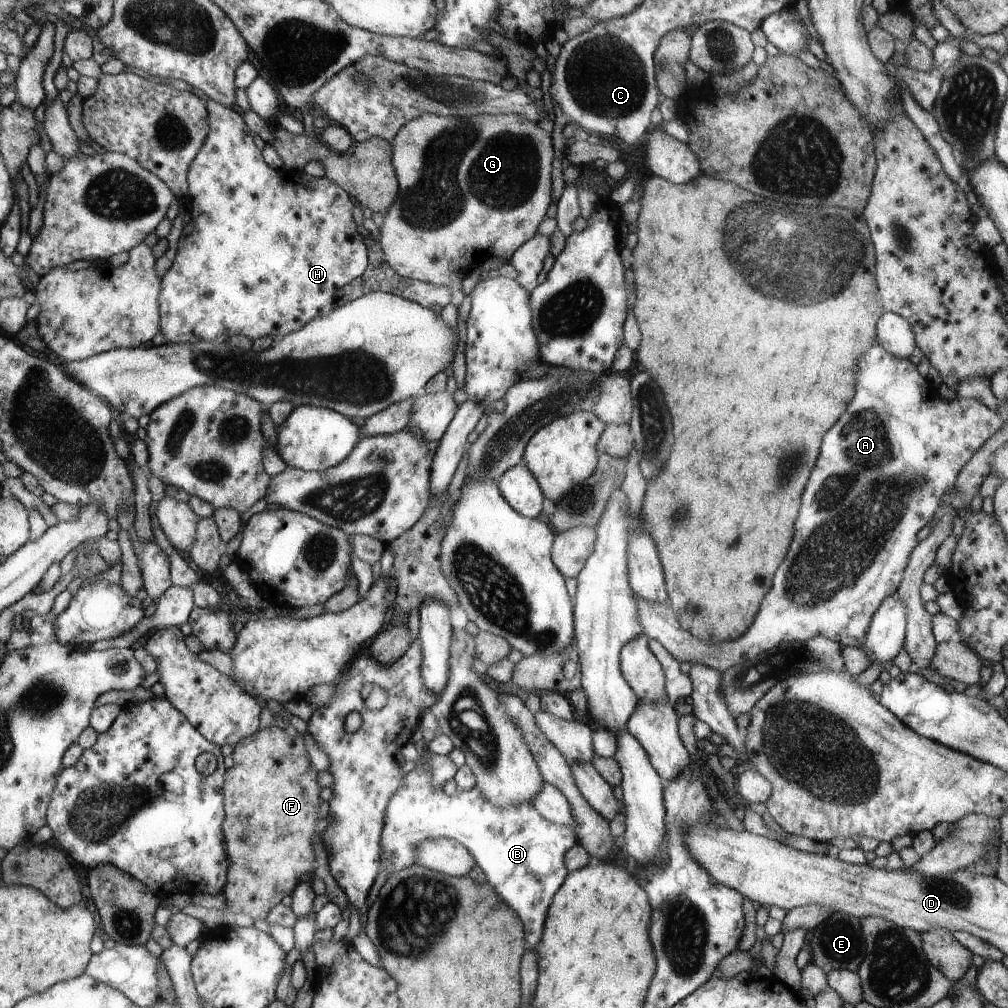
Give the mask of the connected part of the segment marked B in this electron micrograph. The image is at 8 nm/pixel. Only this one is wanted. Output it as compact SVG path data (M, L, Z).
M418 762L405 780L402 780L401 789L390 798L388 808L385 810L384 828L381 833L382 869L387 869L392 874L412 864L415 865L416 846L426 839L445 837L456 840L471 852L476 866L484 872L487 884L490 884L500 898L505 900L506 905L520 914L520 920L526 932L526 942L532 948L536 948L544 932L544 920L548 916L546 912L569 875L569 870L565 866L565 855L569 849L578 844L576 832L574 829L563 828L549 822L533 805L528 803L502 809L490 803L478 787L457 791L454 795L448 796L442 788L436 789L432 786L430 769L432 768Z

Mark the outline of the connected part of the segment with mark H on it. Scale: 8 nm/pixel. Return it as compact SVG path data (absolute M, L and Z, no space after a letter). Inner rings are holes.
M209 100L209 135L205 139L201 151L193 159L189 167L188 182L189 193L186 196L189 222L184 226L179 237L179 252L172 267L162 280L161 297L159 298L159 312L161 315L161 333L166 337L168 343L194 343L198 340L217 341L224 343L229 336L243 335L253 342L258 338L266 336L284 336L301 330L308 322L328 315L336 307L335 294L339 289L349 285L365 274L369 267L369 250L361 238L360 231L352 216L352 208L355 204L340 186L333 181L323 178L312 178L308 184L300 184L286 176L286 172L272 170L260 156L260 148L252 142L252 134L248 126L244 124L242 116L233 109L226 108L218 102Z

